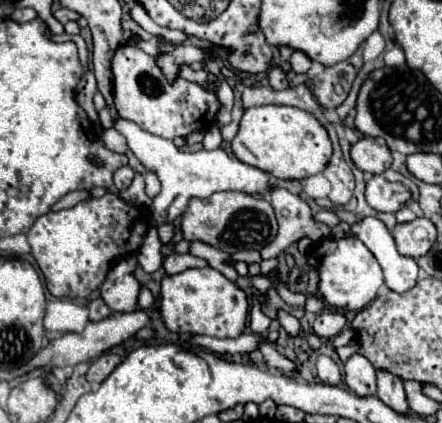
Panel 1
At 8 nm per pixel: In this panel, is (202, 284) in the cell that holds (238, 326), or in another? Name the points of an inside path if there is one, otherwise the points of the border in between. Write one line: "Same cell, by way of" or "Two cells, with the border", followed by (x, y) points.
Same cell, by way of (214, 296)

